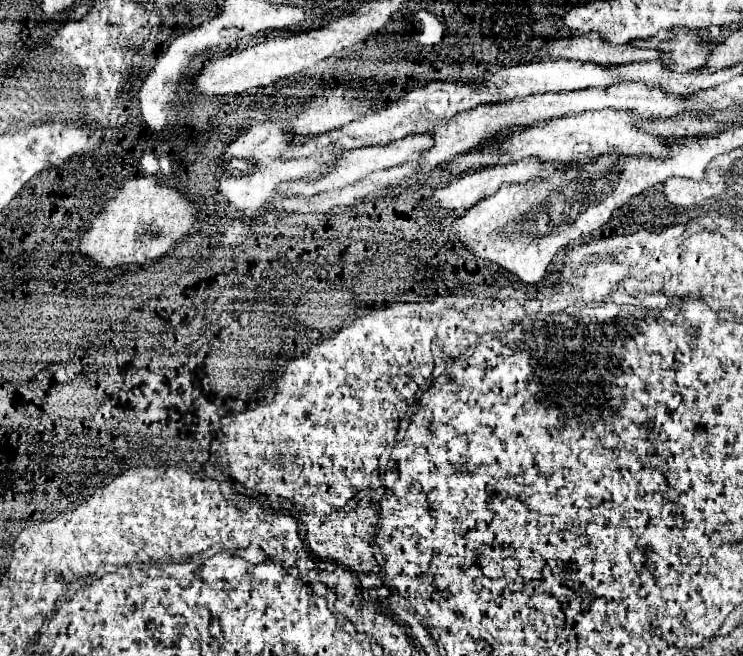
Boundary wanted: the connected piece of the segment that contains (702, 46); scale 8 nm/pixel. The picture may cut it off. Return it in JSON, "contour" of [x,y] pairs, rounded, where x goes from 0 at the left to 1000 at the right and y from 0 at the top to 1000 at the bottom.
{"contour":[[[910,46],[902,55],[902,64],[888,67],[888,76],[899,82],[894,88],[894,98],[899,98],[899,104],[907,101],[907,107],[942,104],[945,95],[950,98],[956,85],[953,64],[942,64],[939,52],[929,52],[923,46]]]}

